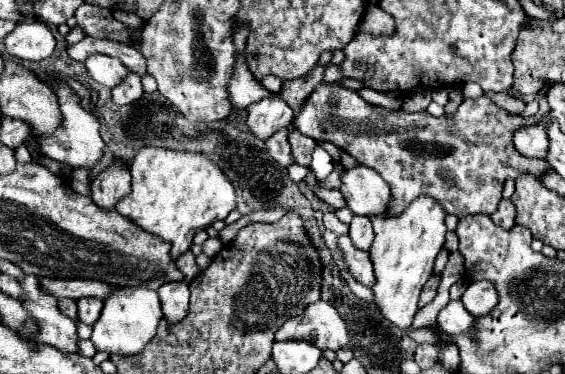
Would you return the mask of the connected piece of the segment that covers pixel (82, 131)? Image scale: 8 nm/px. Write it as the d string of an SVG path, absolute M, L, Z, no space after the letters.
M53 81L51 89L59 97L61 113L63 113L63 125L61 125L61 129L55 135L39 139L43 155L47 155L51 159L57 159L61 163L67 163L73 169L93 169L103 159L103 149L105 149L105 143L99 137L99 121L97 121L97 117L91 115L91 113L87 113L79 105L79 97L65 83Z

